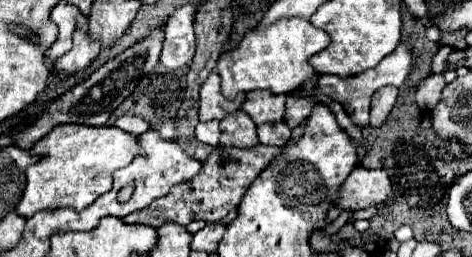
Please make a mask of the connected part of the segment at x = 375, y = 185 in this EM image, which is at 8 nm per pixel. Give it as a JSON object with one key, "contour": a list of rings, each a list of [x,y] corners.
{"contour":[[[356,167],[346,183],[340,187],[340,195],[334,201],[336,207],[342,211],[358,211],[366,209],[370,205],[380,205],[392,199],[392,187],[390,177],[384,169],[366,169]]]}

